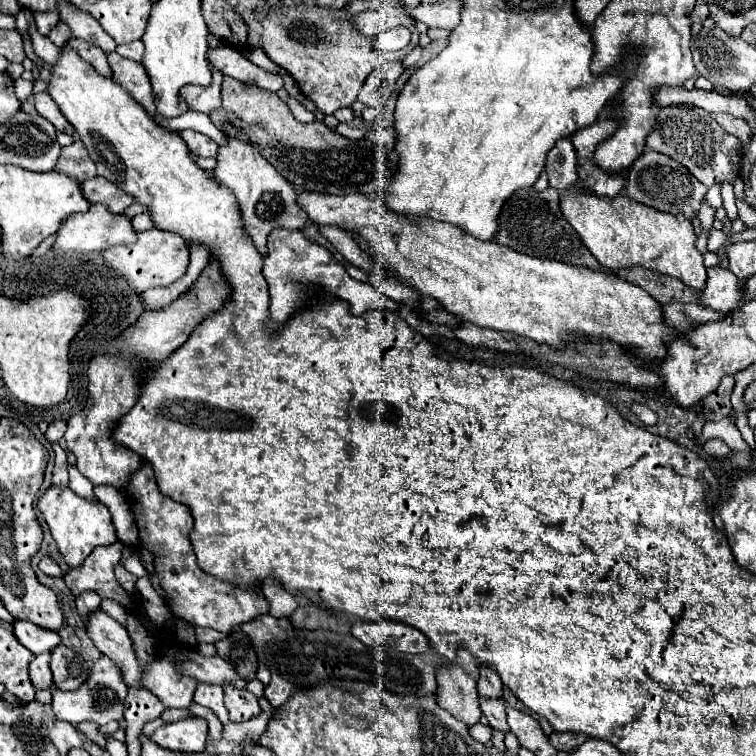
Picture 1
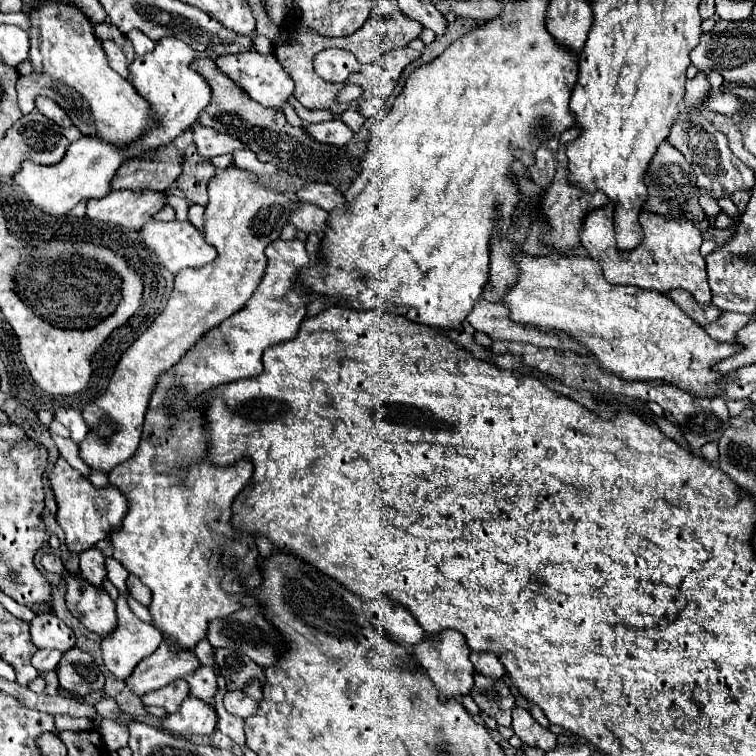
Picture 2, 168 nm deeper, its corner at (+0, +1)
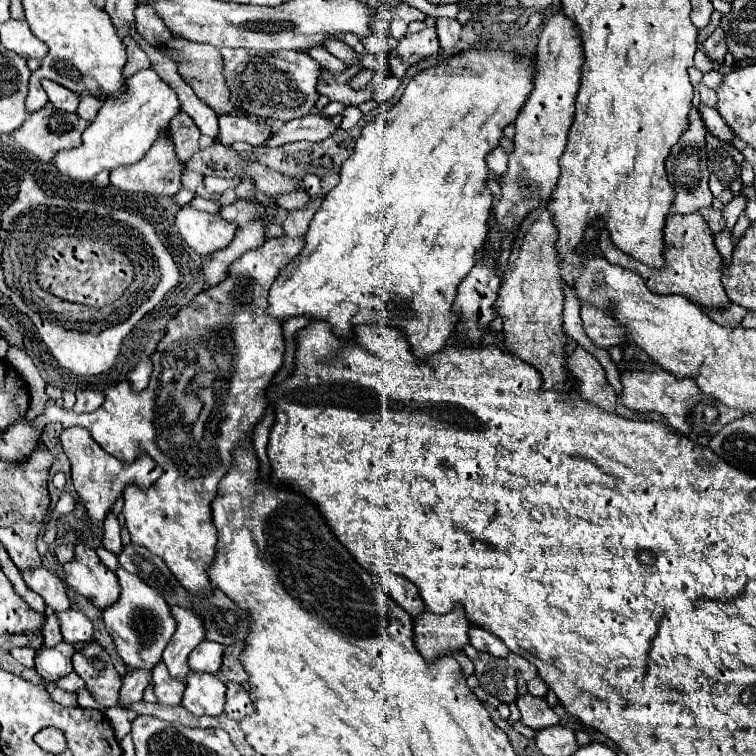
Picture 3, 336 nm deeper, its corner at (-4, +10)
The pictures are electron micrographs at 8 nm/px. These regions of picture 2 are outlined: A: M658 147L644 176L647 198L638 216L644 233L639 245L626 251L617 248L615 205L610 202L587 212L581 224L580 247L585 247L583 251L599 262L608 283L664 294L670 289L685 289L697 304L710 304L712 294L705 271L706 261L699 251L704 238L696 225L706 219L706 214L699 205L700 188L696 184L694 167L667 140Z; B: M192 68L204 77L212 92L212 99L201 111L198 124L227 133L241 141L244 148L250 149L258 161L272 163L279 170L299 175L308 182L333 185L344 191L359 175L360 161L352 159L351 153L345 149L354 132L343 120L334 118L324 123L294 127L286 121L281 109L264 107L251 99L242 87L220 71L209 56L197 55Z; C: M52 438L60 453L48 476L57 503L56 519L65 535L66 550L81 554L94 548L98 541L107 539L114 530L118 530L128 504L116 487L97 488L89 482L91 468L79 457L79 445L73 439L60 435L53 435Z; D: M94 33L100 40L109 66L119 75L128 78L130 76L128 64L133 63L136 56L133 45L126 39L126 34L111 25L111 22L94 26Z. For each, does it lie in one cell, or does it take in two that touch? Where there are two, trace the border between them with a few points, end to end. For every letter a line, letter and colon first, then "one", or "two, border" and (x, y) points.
A: two, border (644, 210), (671, 217), (686, 217), (696, 223)
B: two, border (304, 127), (305, 131), (314, 139), (344, 147)
C: two, border (60, 456), (82, 476), (88, 478)
D: two, border (100, 40), (111, 39), (122, 51), (128, 63)

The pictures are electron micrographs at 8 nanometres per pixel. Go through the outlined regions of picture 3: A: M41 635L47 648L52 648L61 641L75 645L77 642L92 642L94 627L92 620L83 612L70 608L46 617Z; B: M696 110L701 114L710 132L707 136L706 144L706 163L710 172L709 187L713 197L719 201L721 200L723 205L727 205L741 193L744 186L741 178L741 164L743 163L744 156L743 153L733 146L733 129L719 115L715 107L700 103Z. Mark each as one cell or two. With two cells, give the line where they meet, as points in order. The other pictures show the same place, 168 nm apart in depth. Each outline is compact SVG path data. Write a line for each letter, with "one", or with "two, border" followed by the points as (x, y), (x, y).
A: two, border (56, 613), (59, 627), (63, 640)
B: two, border (710, 132), (720, 140), (732, 145)

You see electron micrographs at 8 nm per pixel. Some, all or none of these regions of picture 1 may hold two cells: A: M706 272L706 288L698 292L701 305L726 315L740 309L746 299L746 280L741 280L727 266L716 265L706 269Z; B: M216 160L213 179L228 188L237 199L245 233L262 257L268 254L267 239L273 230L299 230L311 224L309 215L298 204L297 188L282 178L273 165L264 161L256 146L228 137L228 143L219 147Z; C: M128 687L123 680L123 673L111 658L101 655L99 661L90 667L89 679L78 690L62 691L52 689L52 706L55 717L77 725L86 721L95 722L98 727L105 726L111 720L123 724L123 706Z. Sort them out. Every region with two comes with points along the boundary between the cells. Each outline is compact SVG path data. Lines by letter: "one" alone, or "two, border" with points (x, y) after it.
A: one
B: one
C: one

